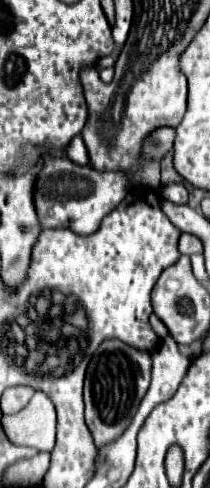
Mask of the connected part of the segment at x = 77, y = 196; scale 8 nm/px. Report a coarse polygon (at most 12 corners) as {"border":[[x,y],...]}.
{"border":[[45,159],[43,229],[91,235],[129,191],[125,171]]}

